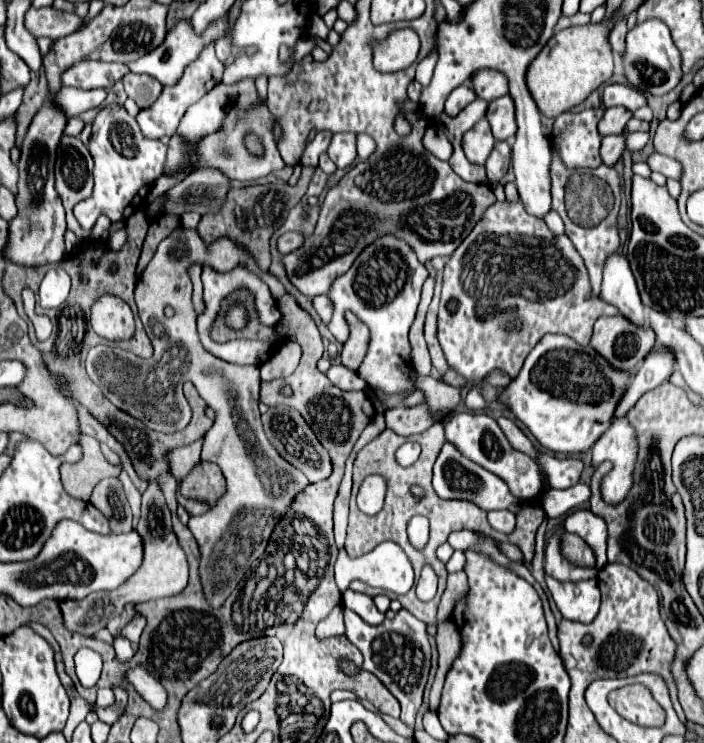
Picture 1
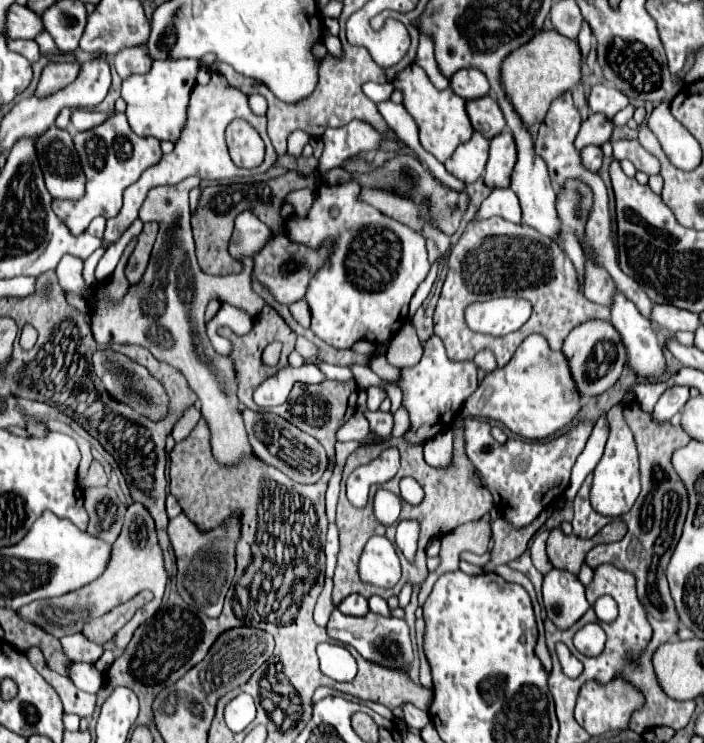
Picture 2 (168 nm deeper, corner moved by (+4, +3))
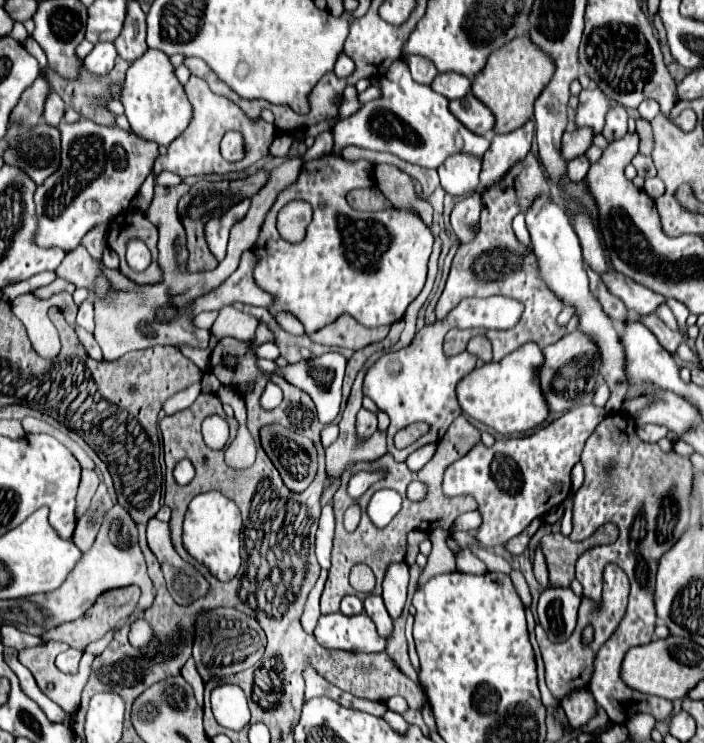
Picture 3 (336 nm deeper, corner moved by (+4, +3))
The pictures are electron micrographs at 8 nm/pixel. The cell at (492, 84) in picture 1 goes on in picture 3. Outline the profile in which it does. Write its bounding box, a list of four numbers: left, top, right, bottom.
[430,74,470,100]

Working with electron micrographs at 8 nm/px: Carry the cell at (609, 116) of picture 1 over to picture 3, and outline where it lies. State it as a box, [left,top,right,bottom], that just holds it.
[562,128,594,162]

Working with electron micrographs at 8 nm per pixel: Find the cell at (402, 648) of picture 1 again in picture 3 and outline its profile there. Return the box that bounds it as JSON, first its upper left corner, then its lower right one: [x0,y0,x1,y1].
[314,612,386,654]

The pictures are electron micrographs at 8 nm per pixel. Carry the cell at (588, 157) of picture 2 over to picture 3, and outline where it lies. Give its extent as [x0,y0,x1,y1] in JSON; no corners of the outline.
[566,156,590,182]

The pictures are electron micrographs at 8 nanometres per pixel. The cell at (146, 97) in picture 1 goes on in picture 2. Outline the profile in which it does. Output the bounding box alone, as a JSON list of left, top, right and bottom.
[114,48,150,80]

